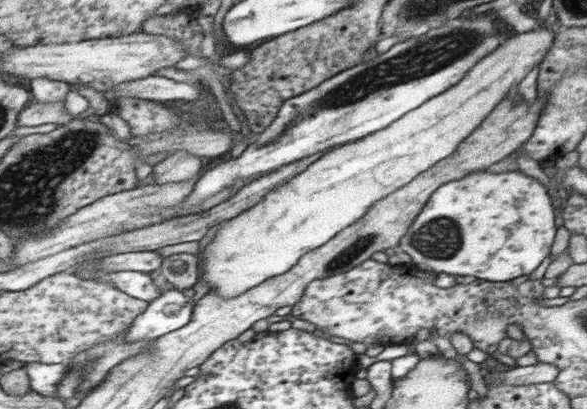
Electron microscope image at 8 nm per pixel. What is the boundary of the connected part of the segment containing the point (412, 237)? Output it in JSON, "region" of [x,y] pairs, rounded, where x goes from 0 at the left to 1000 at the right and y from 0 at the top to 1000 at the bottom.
{"region":[[[813,418],[799,438],[753,452],[733,491],[738,496],[729,494],[716,513],[678,604],[716,660],[739,672],[802,672],[833,689],[871,689],[908,667],[939,614],[945,521],[932,462],[908,433],[877,418]]]}

